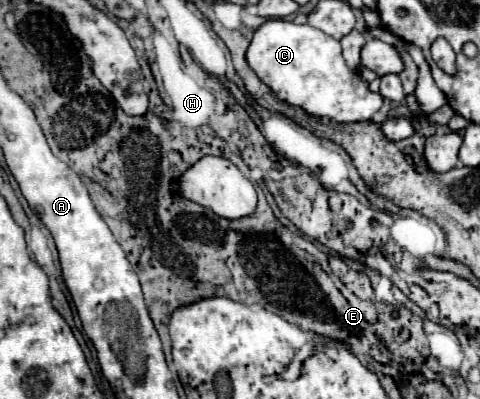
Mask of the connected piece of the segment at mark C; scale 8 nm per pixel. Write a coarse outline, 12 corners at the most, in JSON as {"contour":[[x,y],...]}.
{"contour":[[268,19],[246,61],[282,101],[338,123],[384,103],[340,41]]}

